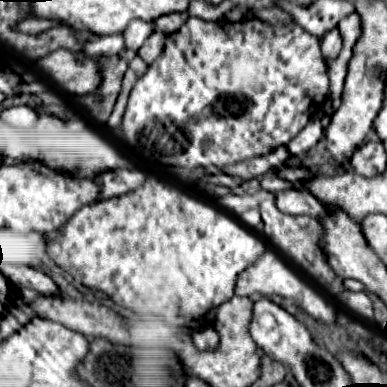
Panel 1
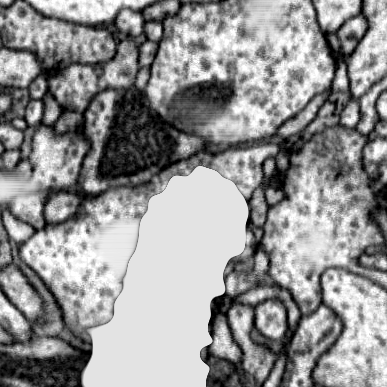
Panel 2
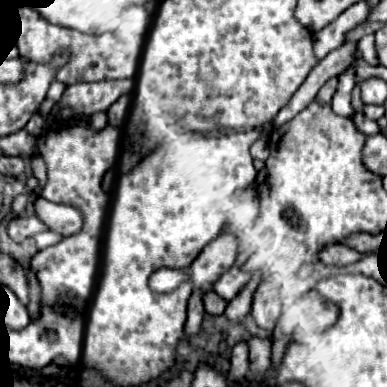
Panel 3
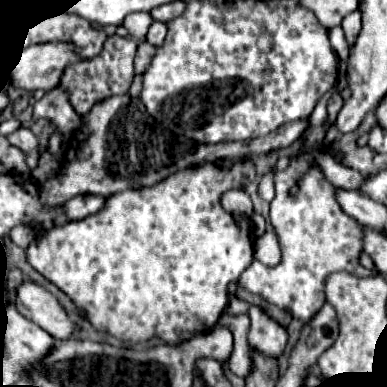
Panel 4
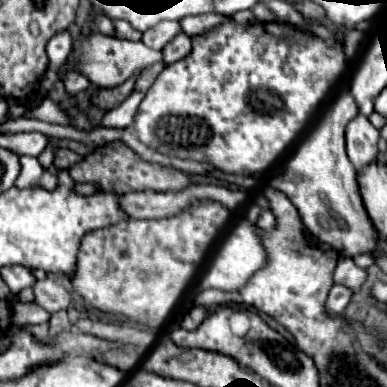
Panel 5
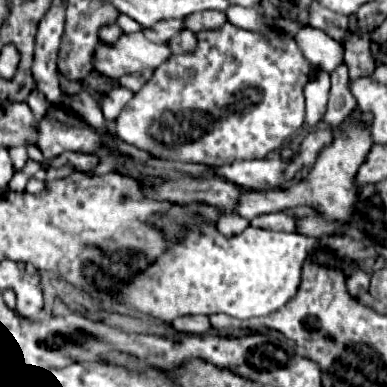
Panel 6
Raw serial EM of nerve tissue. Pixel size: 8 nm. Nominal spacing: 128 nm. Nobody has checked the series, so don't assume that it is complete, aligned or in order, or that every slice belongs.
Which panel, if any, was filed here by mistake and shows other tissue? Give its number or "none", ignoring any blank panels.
none

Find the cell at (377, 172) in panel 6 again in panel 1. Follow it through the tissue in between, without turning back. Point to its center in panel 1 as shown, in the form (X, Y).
(368, 160)

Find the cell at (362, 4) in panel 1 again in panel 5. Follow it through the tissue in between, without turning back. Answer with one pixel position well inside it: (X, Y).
(322, 184)

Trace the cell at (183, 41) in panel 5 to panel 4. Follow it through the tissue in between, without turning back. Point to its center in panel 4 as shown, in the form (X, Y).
(158, 31)

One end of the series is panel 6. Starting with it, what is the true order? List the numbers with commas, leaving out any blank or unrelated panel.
6, 5, 1, 4, 2, 3

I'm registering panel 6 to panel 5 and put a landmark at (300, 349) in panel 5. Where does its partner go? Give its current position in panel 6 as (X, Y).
(317, 361)

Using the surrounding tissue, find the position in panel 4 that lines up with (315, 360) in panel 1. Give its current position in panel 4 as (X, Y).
(306, 374)

